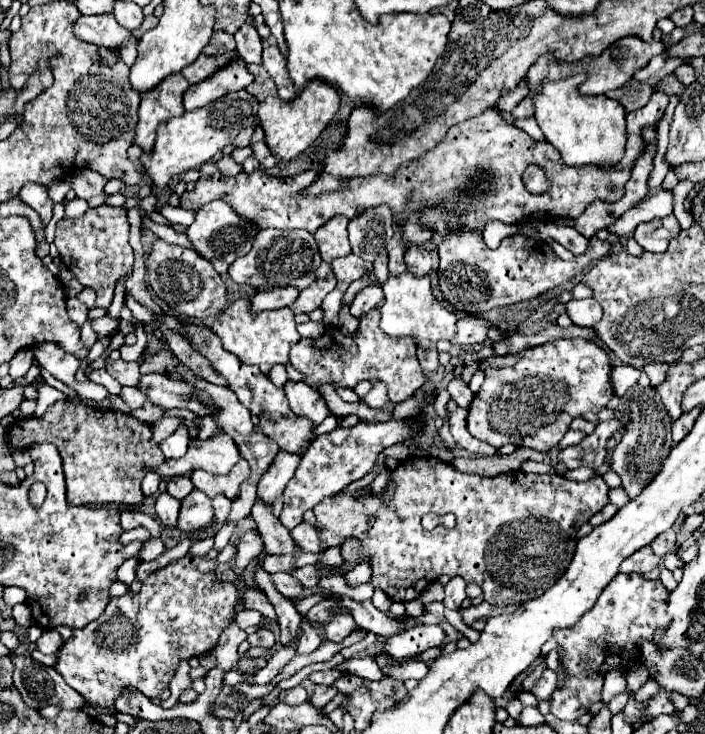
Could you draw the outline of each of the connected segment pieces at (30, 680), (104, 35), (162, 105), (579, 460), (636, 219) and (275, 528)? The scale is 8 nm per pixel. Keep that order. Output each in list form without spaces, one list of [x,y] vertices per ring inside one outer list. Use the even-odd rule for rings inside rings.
[[[11,652],[11,660],[15,662],[13,684],[21,690],[23,702],[31,708],[43,708],[55,704],[67,710],[79,710],[85,704],[85,698],[65,684],[63,676],[49,666],[33,660],[31,654],[15,654]]]
[[[113,14],[79,16],[75,22],[75,36],[83,42],[113,48],[113,50],[131,38],[131,34],[115,22]]]
[[[171,74],[159,82],[153,90],[143,94],[139,106],[139,124],[135,128],[135,144],[143,150],[151,150],[155,142],[157,126],[169,118],[181,116],[183,110],[183,92],[189,88],[189,82],[183,74]]]
[[[619,420],[601,422],[593,434],[583,438],[581,444],[569,446],[559,454],[559,462],[563,462],[569,470],[579,466],[599,468],[605,464],[605,442],[619,430]]]
[[[659,190],[627,210],[623,218],[619,218],[619,222],[615,226],[609,226],[607,230],[617,236],[629,236],[637,224],[649,222],[651,218],[663,218],[667,214],[673,214],[673,194]]]
[[[259,496],[253,504],[251,516],[259,528],[259,534],[265,542],[267,554],[293,554],[299,556],[301,550],[295,548],[289,530],[279,522],[279,518],[273,514],[273,508],[267,506]]]

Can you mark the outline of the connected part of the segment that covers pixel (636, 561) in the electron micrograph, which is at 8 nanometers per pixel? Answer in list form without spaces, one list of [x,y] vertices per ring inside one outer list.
[[[645,546],[645,548],[637,550],[635,554],[631,554],[629,558],[625,558],[619,572],[623,572],[623,574],[627,574],[627,572],[645,574],[645,572],[651,572],[653,568],[657,568],[659,562],[661,562],[661,558],[653,554],[651,546]]]

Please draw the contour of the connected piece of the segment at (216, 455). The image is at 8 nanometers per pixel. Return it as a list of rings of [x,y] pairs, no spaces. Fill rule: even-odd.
[[[219,434],[209,440],[191,440],[189,450],[179,460],[165,460],[161,466],[153,468],[159,476],[183,476],[191,474],[191,470],[205,470],[211,474],[227,474],[233,464],[239,460],[239,450],[227,434]]]

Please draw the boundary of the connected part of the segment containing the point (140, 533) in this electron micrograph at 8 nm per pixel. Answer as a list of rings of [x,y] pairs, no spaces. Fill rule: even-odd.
[[[133,528],[133,530],[127,530],[121,534],[121,542],[127,544],[127,542],[133,542],[133,540],[139,540],[139,542],[147,542],[151,538],[151,534],[145,530],[145,528]]]

